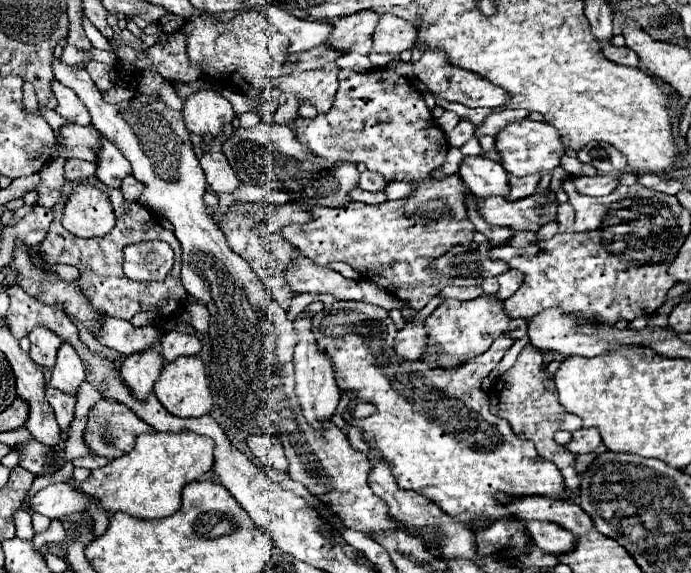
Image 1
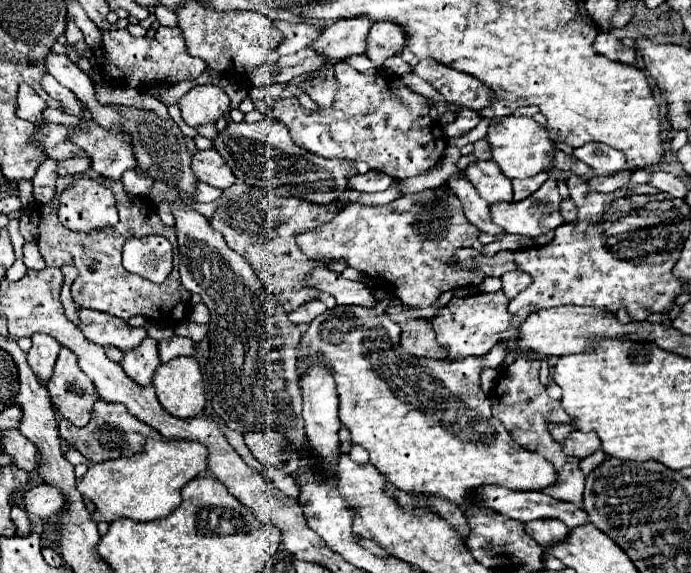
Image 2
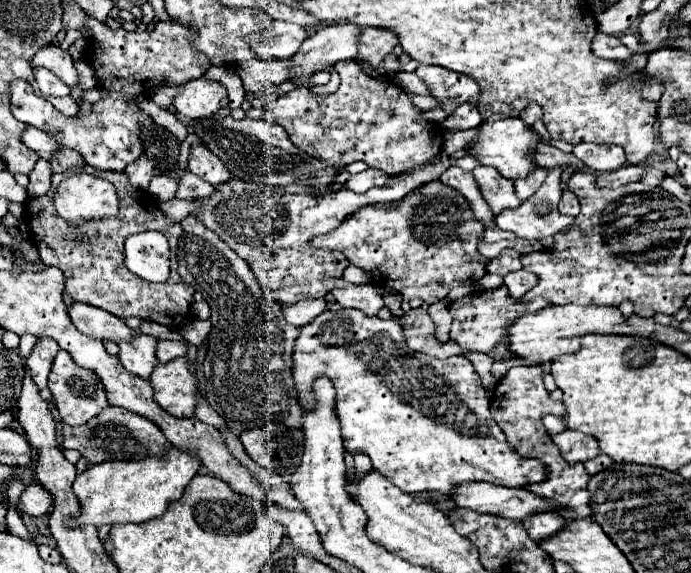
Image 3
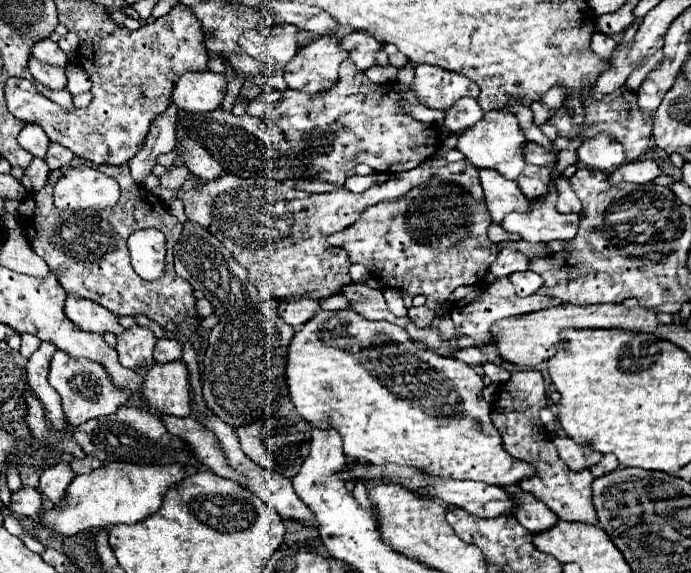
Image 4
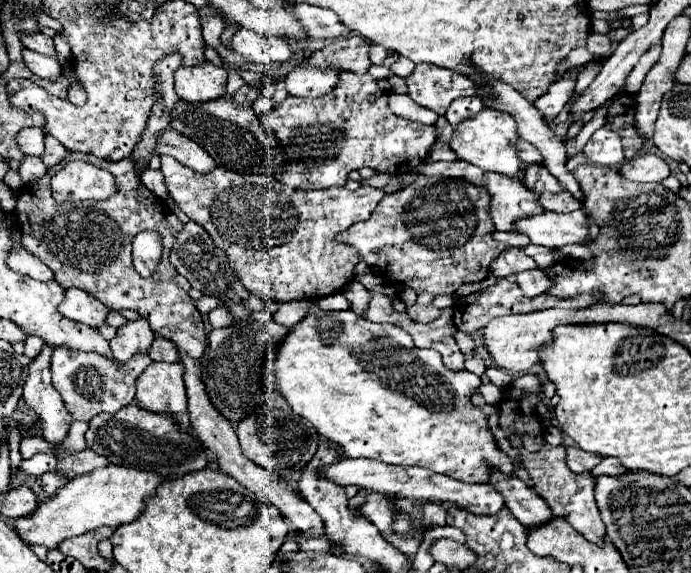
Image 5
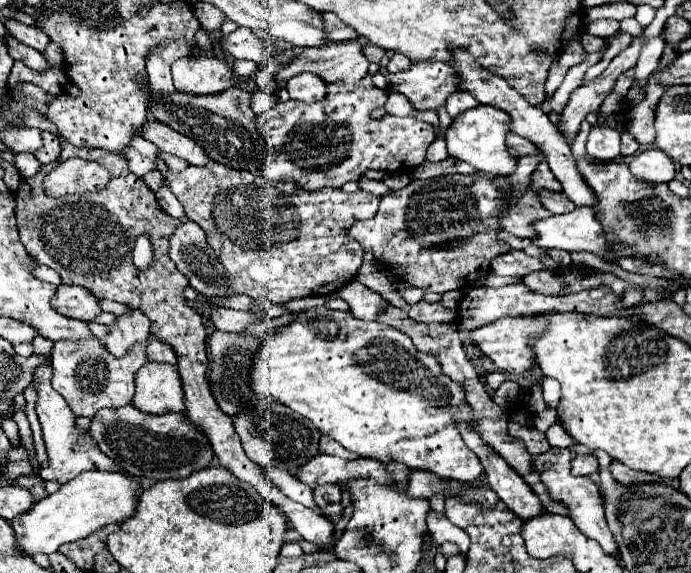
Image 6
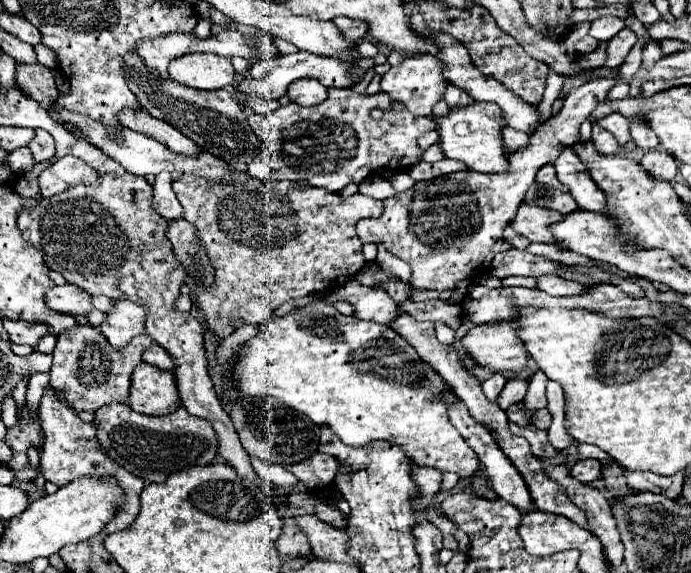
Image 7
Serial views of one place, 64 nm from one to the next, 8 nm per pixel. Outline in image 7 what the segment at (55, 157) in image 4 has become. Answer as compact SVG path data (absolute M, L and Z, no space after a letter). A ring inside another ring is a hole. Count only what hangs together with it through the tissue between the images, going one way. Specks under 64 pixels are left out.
M36 130L36 140L28 148L32 150L32 156L36 162L46 162L56 156L54 138L48 136L48 132L44 132L44 130Z

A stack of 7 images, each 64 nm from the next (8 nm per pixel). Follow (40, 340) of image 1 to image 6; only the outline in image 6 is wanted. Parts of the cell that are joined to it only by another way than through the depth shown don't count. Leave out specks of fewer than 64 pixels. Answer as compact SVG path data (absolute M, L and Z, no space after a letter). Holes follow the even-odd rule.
M50 362L40 364L32 378L32 386L36 390L36 412L38 412L38 420L42 424L46 452L50 458L50 464L40 472L40 476L44 480L56 480L56 482L64 484L86 470L118 470L116 464L106 454L102 454L100 448L96 448L96 444L92 444L92 438L88 436L88 432L82 436L78 434L76 416L72 418L72 410L68 408L66 400L52 388L50 378L52 378Z

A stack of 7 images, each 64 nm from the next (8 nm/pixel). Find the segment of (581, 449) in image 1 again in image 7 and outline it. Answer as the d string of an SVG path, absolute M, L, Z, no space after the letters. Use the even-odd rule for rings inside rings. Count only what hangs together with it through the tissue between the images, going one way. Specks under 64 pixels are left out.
M588 458L588 460L578 460L578 462L572 466L570 474L572 474L576 480L580 480L580 482L592 482L592 480L596 480L596 478L602 474L600 462L598 462L598 460L592 460L592 458Z

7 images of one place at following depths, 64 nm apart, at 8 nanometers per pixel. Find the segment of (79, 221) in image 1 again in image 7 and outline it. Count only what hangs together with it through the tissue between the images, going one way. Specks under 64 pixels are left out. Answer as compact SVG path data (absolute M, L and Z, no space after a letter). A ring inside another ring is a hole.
M66 156L56 160L50 168L40 174L40 196L50 198L78 184L96 184L100 180L98 170L82 162L80 158Z

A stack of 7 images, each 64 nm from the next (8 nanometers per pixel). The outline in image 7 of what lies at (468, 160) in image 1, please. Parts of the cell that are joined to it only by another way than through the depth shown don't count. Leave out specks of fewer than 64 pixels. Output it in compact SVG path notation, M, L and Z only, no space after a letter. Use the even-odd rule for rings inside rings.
M522 202L514 220L510 222L510 226L514 228L514 232L518 232L520 236L528 238L530 242L552 242L552 236L548 236L548 224L556 222L562 214L552 212L548 208L540 208L536 204L530 202Z

